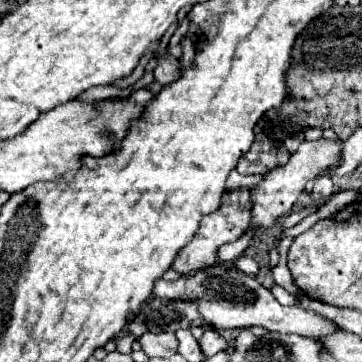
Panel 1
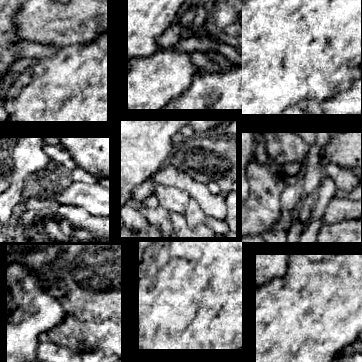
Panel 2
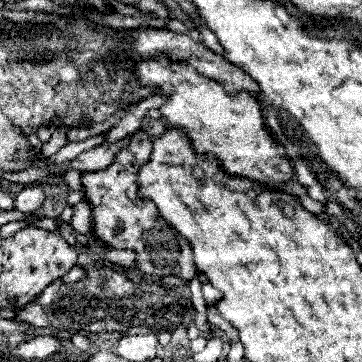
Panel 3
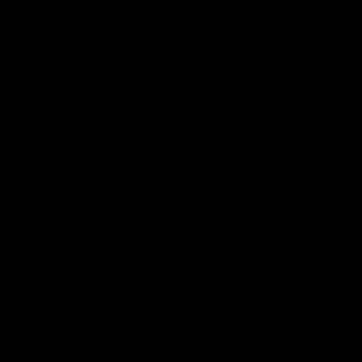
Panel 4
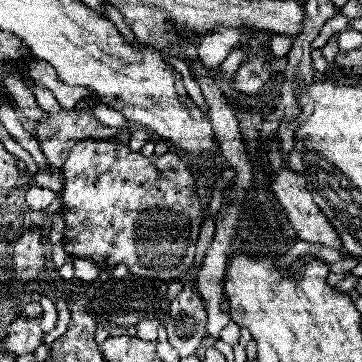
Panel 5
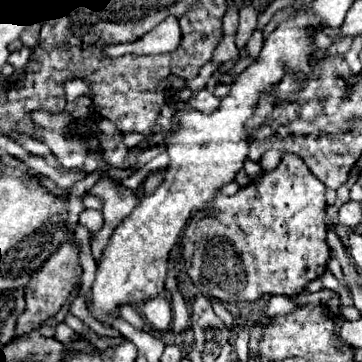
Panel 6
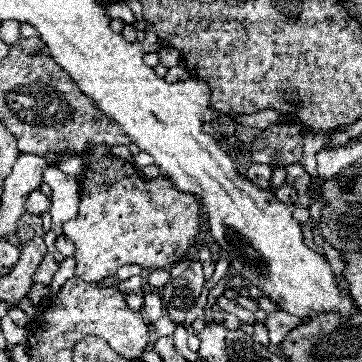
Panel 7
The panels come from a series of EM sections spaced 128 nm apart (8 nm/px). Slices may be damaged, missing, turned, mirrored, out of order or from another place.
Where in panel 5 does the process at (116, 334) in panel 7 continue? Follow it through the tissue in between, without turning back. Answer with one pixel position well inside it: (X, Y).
(76, 356)

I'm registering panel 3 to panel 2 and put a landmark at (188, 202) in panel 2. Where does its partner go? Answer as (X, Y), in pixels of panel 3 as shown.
(191, 352)

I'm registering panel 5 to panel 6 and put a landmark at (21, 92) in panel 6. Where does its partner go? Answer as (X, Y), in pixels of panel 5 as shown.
(353, 51)

